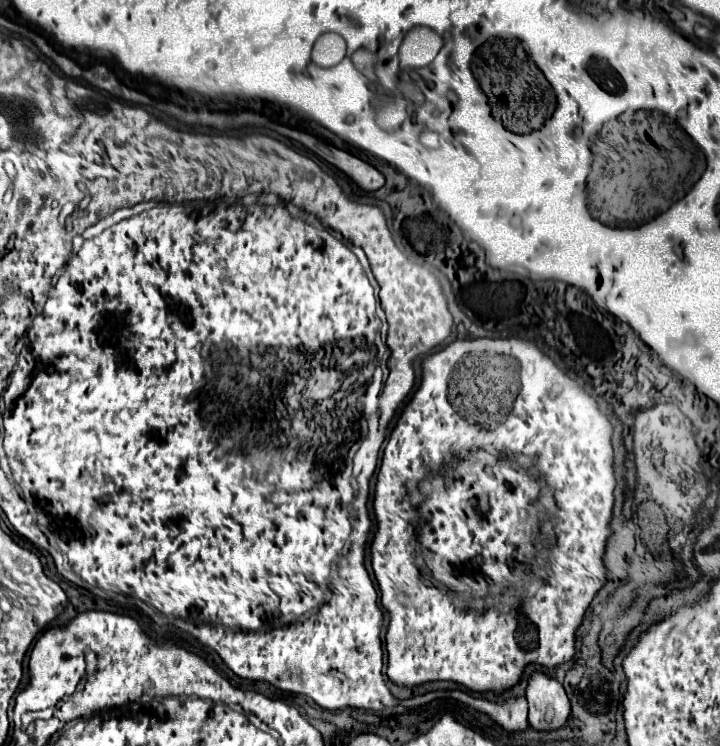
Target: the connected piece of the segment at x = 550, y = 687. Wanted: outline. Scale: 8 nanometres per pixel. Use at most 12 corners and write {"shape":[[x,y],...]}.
{"shape":[[532,672],[526,688],[528,722],[560,728],[570,716],[562,684]]}

